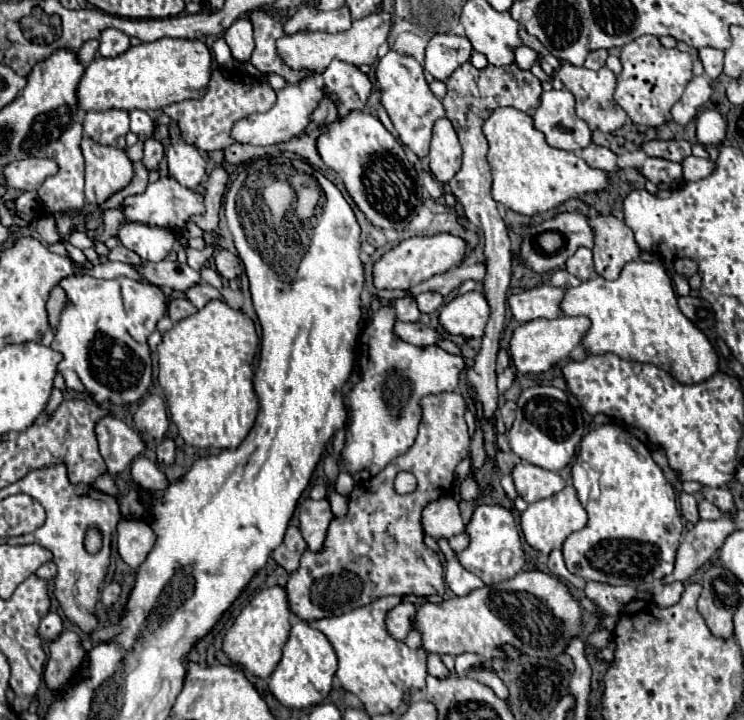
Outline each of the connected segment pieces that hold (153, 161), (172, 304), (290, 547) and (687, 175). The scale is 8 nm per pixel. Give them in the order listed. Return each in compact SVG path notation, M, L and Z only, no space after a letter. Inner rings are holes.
M149 139L145 143L145 157L143 157L143 165L147 167L147 171L157 169L161 159L163 159L163 155L165 155L163 153L163 145L159 141L155 141L155 139Z
M179 297L179 299L169 301L169 317L171 317L173 323L177 323L177 321L181 321L181 319L193 315L193 313L197 313L197 307L191 305L189 299Z
M291 525L291 527L287 529L287 533L285 533L283 543L273 551L273 559L275 559L281 567L285 567L289 573L293 573L293 571L297 571L297 567L299 567L299 557L301 557L301 553L303 553L305 549L307 549L307 543L305 543L305 539L301 537L299 527Z
M689 155L681 165L683 165L683 179L685 179L685 181L705 179L705 177L709 177L709 173L715 169L715 163L713 163L713 161L709 161L709 159L699 159L699 157L693 157L693 155Z

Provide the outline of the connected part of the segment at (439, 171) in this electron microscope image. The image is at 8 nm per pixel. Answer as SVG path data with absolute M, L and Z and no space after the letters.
M439 119L433 127L429 169L439 183L447 183L461 167L461 145L449 119Z

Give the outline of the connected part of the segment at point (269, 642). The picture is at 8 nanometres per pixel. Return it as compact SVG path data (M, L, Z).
M269 587L263 589L259 595L255 595L235 617L233 625L223 637L221 649L227 653L227 657L249 671L255 677L269 677L277 663L281 661L281 651L285 641L289 639L289 629L291 629L291 611L289 603L285 597L283 587Z

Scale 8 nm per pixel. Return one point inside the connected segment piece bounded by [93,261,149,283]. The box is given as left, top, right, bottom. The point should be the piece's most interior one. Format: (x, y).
(112, 270)

